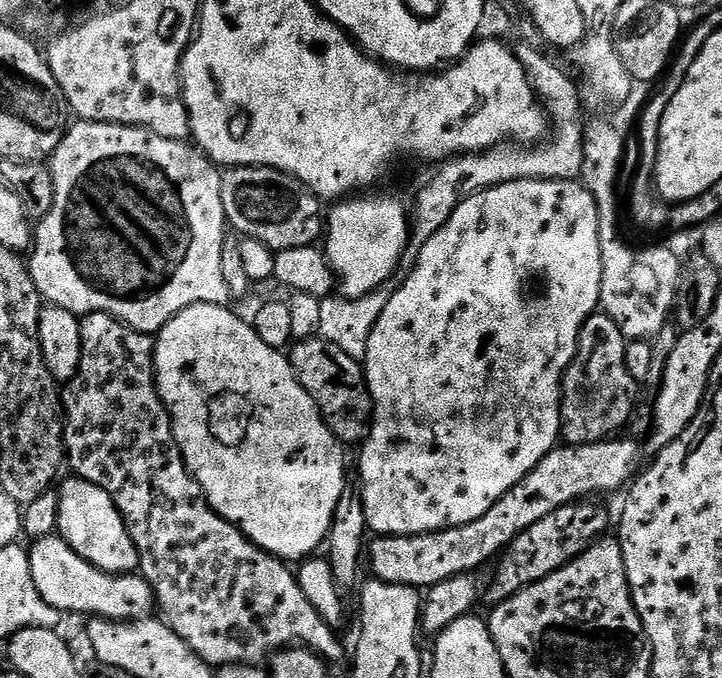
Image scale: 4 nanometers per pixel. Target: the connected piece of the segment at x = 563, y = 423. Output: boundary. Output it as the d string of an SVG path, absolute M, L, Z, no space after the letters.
M594 314L582 326L578 346L570 366L564 371L564 383L560 397L560 430L569 444L596 444L600 440L615 437L625 427L628 419L638 408L636 388L638 381L626 370L626 350L629 341L611 318Z

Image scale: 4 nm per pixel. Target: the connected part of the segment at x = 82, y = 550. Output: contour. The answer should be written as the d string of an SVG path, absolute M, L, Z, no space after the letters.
M79 478L65 479L59 485L58 534L98 570L109 574L132 574L140 567L140 555L128 533L124 515L117 510L110 494Z

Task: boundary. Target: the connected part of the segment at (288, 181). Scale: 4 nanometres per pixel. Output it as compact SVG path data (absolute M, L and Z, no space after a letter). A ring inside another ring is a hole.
M232 166L227 169L223 173L222 176L222 204L224 206L224 218L225 221L229 225L232 224L234 227L240 231L239 235L241 237L249 236L250 238L254 238L265 244L266 246L270 246L272 251L277 253L281 252L282 250L290 250L291 248L310 248L313 247L317 243L316 239L321 239L322 233L325 231L326 224L325 221L322 219L320 220L320 207L322 207L322 201L319 196L316 196L313 192L309 190L305 186L301 180L295 180L293 176L287 176L284 172L279 172L278 170L274 170L273 168L253 168L251 166Z

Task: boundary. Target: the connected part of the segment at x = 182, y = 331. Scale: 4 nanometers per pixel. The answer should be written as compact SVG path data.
M195 304L182 310L158 334L156 340L156 388L160 391L162 402L172 415L172 429L176 435L176 444L184 455L184 465L195 475L196 481L202 486L210 506L223 520L228 520L239 528L240 533L253 544L257 544L263 552L279 556L285 562L303 561L321 551L322 545L328 539L328 531L334 518L334 510L338 506L338 498L342 498L342 490L346 483L344 476L345 445L337 440L328 428L320 407L310 398L310 394L300 384L300 379L293 370L289 357L283 351L266 346L256 333L255 327L248 324L240 316L231 312L231 307L218 304Z

